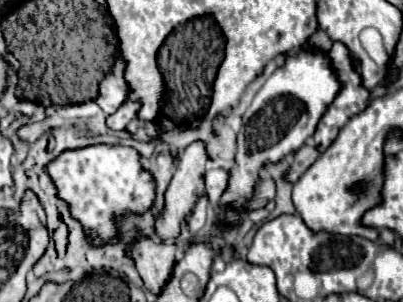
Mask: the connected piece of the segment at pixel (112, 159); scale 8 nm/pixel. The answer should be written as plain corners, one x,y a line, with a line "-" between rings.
101,143
101,145
81,147
81,149
67,149
59,157
49,161
45,171
49,173
51,181
57,187
57,197
63,199
69,205
71,217
77,219
83,225
85,237
93,245
109,245
109,243
113,243
113,237
117,237
115,219
119,215
127,215
127,213
143,215
147,209
153,207
153,201
155,201
155,179
147,169
143,169
141,155
133,147

